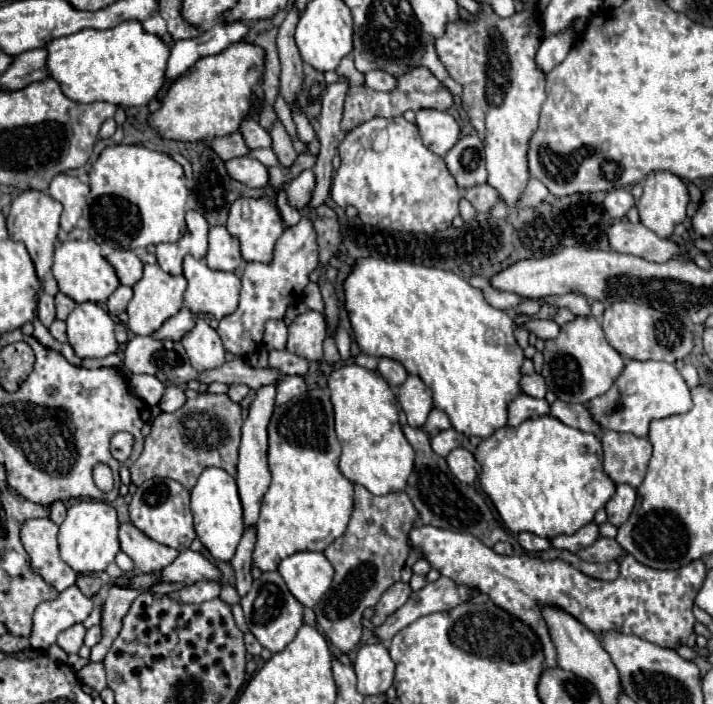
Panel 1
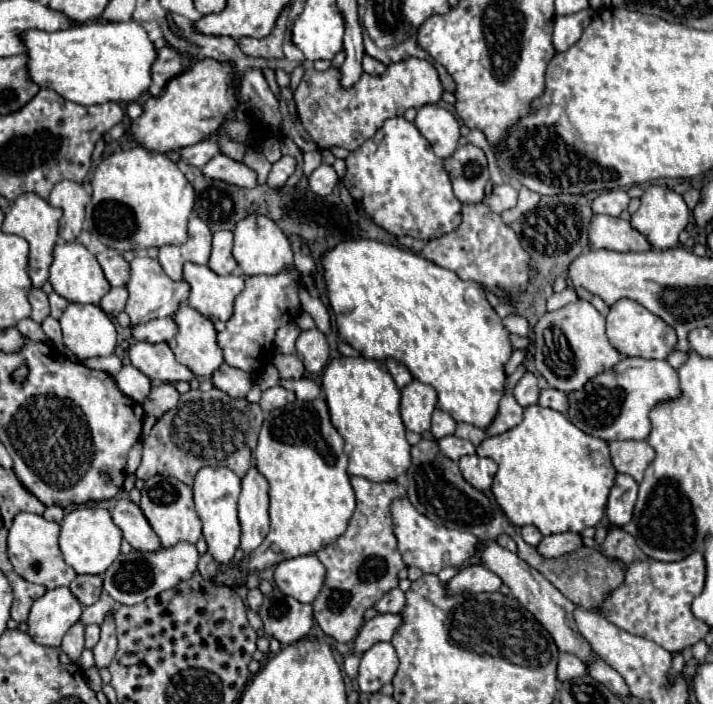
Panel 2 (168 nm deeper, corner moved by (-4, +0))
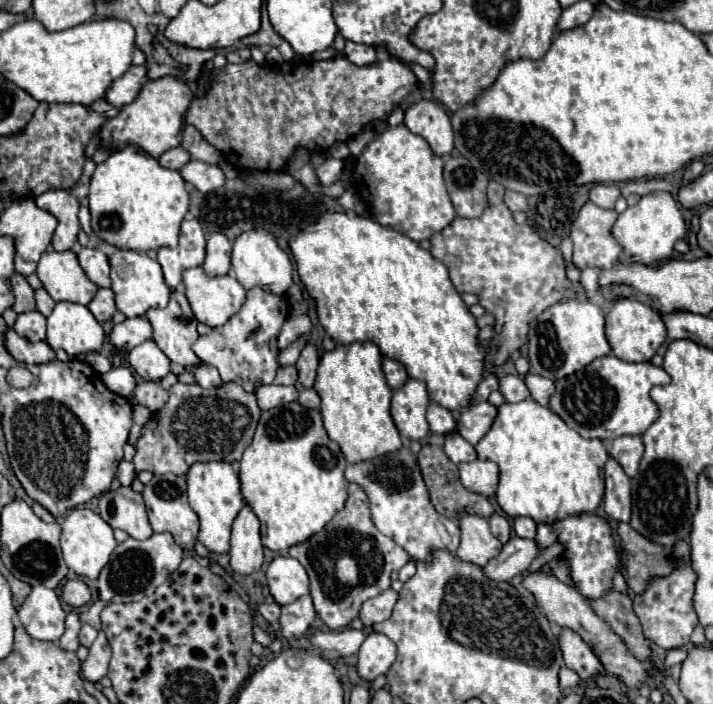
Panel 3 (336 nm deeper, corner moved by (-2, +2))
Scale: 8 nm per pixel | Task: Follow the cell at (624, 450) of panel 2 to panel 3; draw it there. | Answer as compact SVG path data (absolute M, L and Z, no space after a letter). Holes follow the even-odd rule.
M621 436L611 442L609 456L613 456L625 470L629 478L637 474L641 456L643 456L643 440L641 436Z

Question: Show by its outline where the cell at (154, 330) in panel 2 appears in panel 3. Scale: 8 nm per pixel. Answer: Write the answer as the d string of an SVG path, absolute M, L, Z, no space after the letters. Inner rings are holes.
M127 318L121 324L113 326L109 334L109 342L117 348L117 352L125 354L131 348L149 340L151 334L153 334L153 328L145 318Z

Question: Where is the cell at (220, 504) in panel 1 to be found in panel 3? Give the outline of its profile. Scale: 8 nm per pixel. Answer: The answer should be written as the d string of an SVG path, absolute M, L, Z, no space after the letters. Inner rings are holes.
M197 462L187 472L187 484L189 484L189 506L197 512L201 520L197 540L209 552L217 552L217 554L229 552L231 524L237 512L245 506L241 490L239 490L237 472L233 470L229 462Z

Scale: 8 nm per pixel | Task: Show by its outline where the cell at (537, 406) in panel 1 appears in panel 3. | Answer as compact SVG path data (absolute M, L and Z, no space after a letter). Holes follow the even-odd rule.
M479 402L467 410L461 412L459 422L455 426L455 430L473 446L487 434L487 430L491 428L493 420L497 416L497 408L491 406L489 402Z

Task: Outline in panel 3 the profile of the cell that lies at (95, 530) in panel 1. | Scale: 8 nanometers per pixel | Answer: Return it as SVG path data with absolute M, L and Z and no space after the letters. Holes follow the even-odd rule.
M75 508L71 514L65 516L61 524L61 550L67 568L73 570L77 576L97 580L101 568L109 562L109 556L115 546L117 542L113 538L113 528L97 512L87 508Z

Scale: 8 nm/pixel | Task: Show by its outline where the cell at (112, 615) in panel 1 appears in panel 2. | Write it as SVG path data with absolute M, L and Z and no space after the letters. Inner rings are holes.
M111 610L107 614L107 618L103 620L103 624L101 624L101 640L93 648L95 666L97 668L109 666L111 660L113 660L113 656L115 656L115 650L117 650L117 630L115 630L115 618L113 618L113 614L115 614L115 610Z

